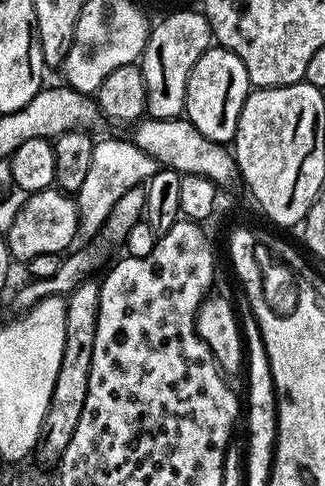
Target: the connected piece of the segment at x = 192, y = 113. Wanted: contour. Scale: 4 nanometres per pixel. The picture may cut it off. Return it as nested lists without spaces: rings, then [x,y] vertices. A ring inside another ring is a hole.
[[[211,46],[190,71],[185,119],[190,120],[192,126],[196,126],[200,134],[204,134],[204,138],[217,144],[229,145],[236,134],[240,110],[250,97],[251,91],[252,85],[248,70],[244,70],[244,62],[240,62],[240,58],[236,58],[236,54],[226,48]]]

